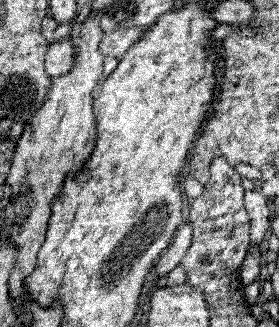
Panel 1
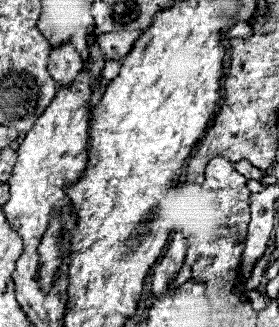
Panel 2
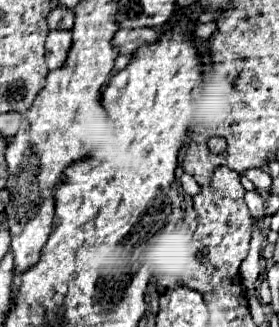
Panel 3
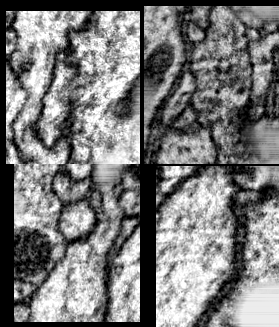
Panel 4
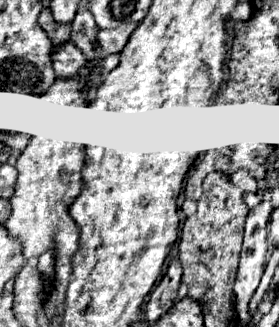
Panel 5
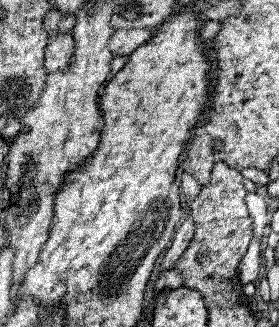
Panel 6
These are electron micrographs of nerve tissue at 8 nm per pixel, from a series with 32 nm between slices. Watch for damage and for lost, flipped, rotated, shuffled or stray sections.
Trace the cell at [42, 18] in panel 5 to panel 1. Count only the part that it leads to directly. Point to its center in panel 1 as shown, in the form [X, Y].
[54, 33]

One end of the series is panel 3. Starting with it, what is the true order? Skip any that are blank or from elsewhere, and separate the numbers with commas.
3, 6, 1, 4, 2, 5

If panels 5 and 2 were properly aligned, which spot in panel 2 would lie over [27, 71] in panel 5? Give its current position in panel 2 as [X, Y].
[28, 86]

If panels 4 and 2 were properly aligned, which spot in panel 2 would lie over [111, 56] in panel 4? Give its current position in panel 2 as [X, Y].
[107, 204]

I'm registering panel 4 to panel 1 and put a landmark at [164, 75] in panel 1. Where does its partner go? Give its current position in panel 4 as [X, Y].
[178, 243]

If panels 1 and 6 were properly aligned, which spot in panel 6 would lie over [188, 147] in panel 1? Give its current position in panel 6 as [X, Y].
[184, 148]

